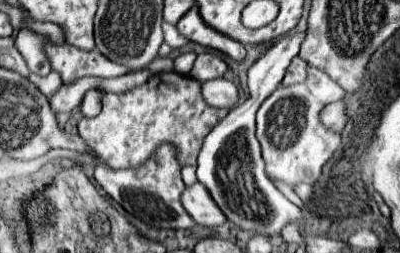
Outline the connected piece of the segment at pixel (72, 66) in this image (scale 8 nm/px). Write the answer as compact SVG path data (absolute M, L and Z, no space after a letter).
M61 44L61 46L45 46L45 52L51 60L53 70L61 72L64 84L70 84L85 76L97 76L97 78L117 78L125 76L129 72L135 72L129 66L121 66L109 58L105 58L101 52L91 50L79 50L71 44Z

